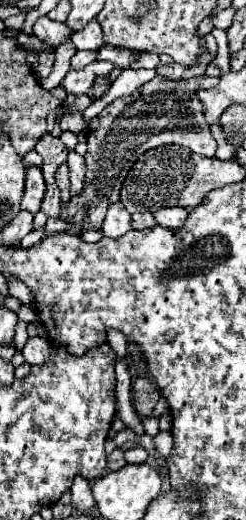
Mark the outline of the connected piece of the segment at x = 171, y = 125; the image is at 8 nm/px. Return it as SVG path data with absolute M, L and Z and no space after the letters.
M155 77L149 83L143 83L135 93L115 99L103 109L97 119L89 121L87 133L87 181L81 195L71 197L67 203L67 213L73 217L79 209L89 205L89 223L101 227L105 211L109 205L119 201L119 191L127 171L139 159L141 153L161 147L161 145L181 145L189 147L195 153L205 157L215 157L217 143L211 135L211 127L205 123L201 101L195 95L195 79L171 81L165 77Z

